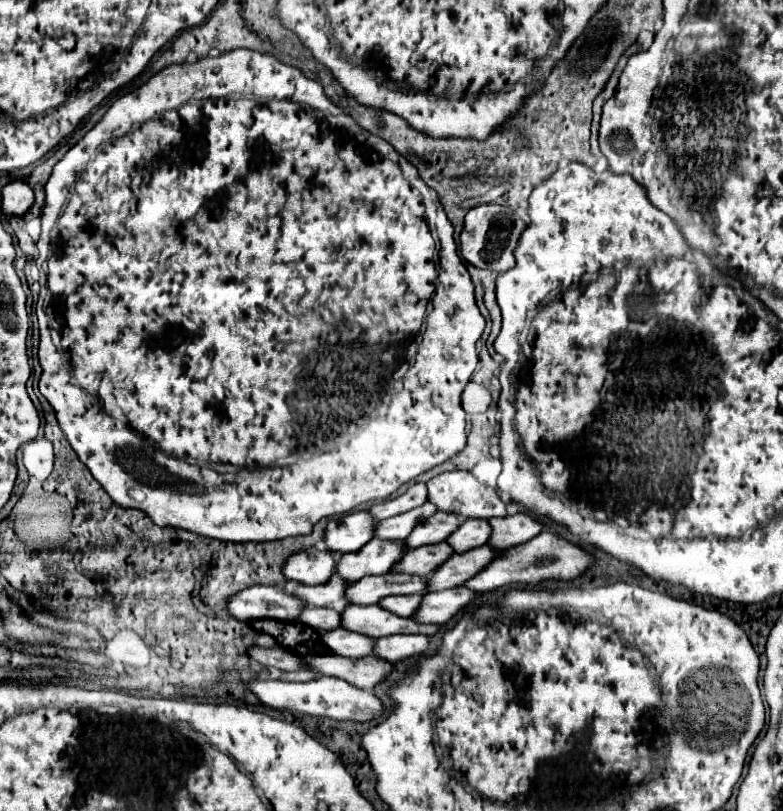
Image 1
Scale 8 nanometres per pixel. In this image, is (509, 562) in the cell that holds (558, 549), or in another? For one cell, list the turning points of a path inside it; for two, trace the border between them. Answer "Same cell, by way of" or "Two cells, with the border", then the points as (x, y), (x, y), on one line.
Same cell, by way of (533, 551)

